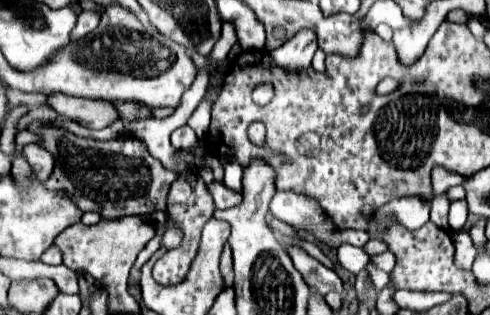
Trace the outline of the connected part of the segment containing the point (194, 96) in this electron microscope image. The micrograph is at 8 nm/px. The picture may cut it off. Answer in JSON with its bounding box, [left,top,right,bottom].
[124,68,210,176]

